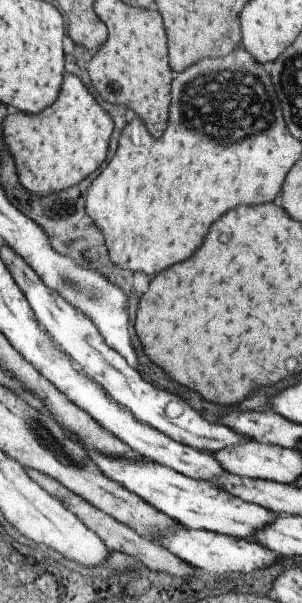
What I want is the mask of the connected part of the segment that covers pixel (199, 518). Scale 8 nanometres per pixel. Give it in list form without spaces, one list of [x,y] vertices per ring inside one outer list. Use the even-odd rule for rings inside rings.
[[[86,447],[83,448],[107,478],[118,482],[155,510],[174,518],[181,527],[186,529],[203,529],[233,538],[250,539],[276,519],[277,515],[274,512],[258,504],[231,496],[219,487],[213,486],[209,481],[183,476],[169,467],[163,467],[149,460],[140,458],[139,461],[129,461],[108,457],[96,451],[89,451]]]

